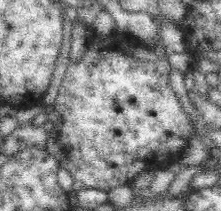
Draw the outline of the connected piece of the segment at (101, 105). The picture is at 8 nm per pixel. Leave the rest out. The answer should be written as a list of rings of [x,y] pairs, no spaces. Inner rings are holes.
[[[118,33],[108,37],[88,35],[88,48],[81,61],[68,66],[53,104],[57,115],[64,121],[57,141],[63,157],[57,163],[60,169],[69,172],[74,190],[92,188],[107,192],[127,184],[140,171],[162,170],[181,157],[188,141],[197,133],[198,125],[196,119],[182,110],[177,93],[170,88],[170,63],[166,56],[169,51],[164,43],[150,48]]]

